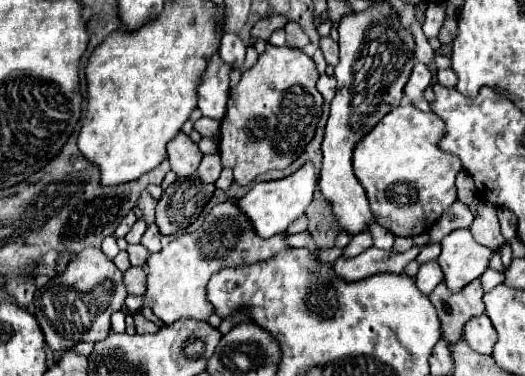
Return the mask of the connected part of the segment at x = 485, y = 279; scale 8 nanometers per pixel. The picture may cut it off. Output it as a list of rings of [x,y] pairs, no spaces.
[[[486,269],[486,273],[484,273],[480,279],[482,279],[482,285],[484,285],[484,291],[490,291],[492,287],[504,283],[504,273],[502,273],[502,271],[496,273],[496,271],[492,271],[492,269]]]

